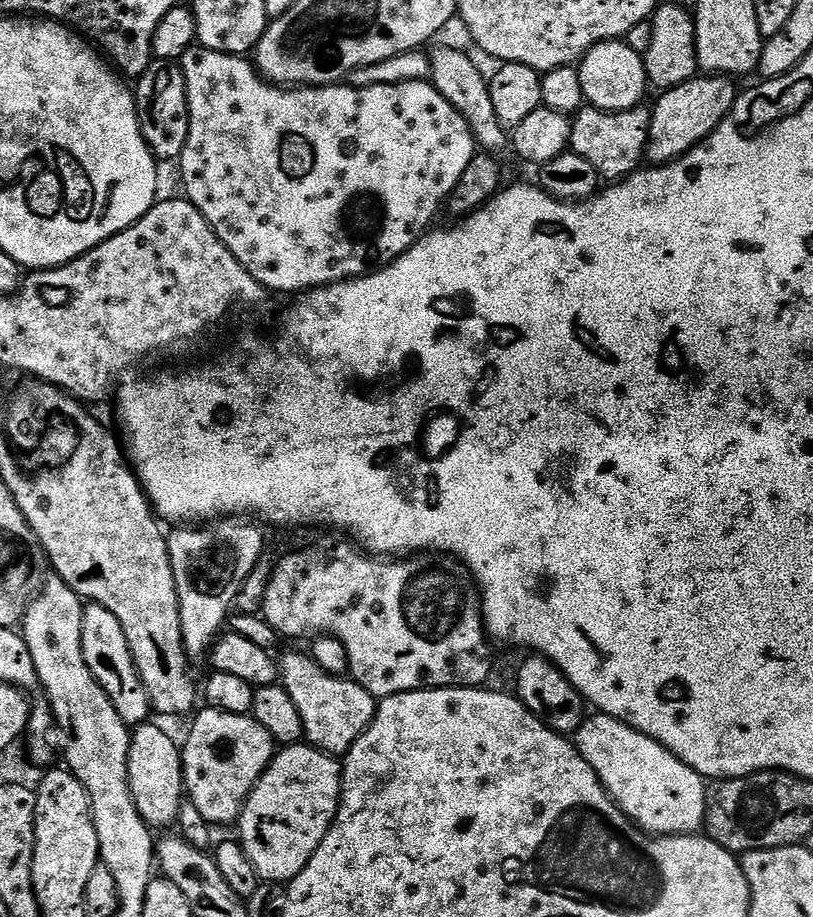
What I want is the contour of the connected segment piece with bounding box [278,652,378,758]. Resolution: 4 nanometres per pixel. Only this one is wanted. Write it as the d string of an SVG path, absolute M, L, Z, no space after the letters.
M288 652L278 660L278 680L302 718L304 740L333 758L343 758L354 742L376 717L377 697L371 696L361 684L351 678L326 674L312 660L311 655Z

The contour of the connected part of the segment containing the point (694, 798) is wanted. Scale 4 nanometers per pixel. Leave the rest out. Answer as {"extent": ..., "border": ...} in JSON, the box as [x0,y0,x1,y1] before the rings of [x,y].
{"extent":[574,714,708,836],"border":[[[592,714],[584,725],[574,733],[576,748],[594,770],[600,784],[633,824],[652,836],[690,836],[699,833],[704,826],[704,810],[708,801],[705,777],[699,776],[686,762],[682,762],[666,746],[654,738],[634,730],[623,720],[603,714]]]}

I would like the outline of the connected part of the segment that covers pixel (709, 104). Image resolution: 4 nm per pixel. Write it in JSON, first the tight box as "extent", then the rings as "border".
{"extent":[647,74,738,165],"border":[[[697,74],[659,93],[656,105],[651,105],[652,121],[648,131],[647,159],[653,165],[669,164],[684,156],[696,144],[703,144],[734,106],[738,95],[733,81],[719,74]]]}

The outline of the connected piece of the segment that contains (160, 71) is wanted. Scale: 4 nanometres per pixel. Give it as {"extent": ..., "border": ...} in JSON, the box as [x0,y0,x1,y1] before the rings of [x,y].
{"extent":[134,59,188,162],"border":[[[153,59],[148,69],[138,77],[137,84],[140,85],[135,85],[134,95],[140,132],[152,155],[160,162],[179,161],[188,137],[188,99],[183,67],[170,60]]]}

